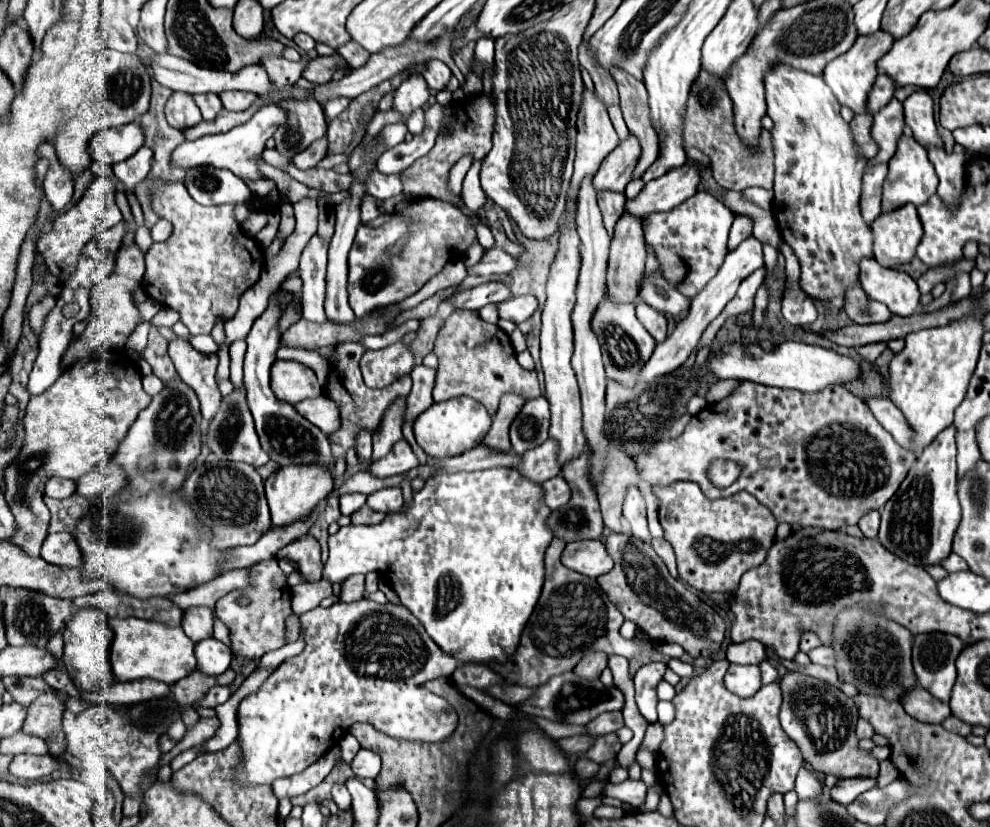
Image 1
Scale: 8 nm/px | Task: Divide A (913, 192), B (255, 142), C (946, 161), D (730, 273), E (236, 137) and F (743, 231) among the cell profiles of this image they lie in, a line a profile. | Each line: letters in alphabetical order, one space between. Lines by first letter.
A
B E
C
D
F

